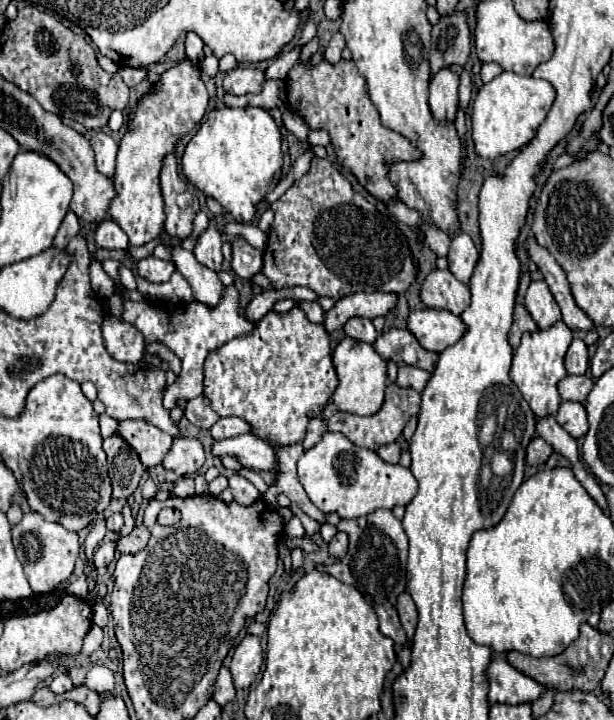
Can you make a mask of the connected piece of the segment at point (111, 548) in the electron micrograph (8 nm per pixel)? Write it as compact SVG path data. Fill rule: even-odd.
M119 538L113 540L113 542L103 542L103 544L95 550L95 566L107 566L107 564L113 562L117 542L119 542Z

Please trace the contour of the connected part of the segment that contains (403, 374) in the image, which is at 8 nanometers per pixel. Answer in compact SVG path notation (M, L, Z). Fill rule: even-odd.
M401 366L399 376L397 376L397 384L401 388L413 388L417 392L423 392L429 376L431 374L427 370L421 370L417 366Z

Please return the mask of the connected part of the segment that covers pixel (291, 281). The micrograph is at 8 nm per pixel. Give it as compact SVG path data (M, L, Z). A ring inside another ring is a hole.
M315 156L309 172L273 202L271 210L275 212L275 222L263 254L263 274L277 290L307 286L329 298L343 298L355 292L403 294L417 278L417 266L405 234L377 212L329 160Z

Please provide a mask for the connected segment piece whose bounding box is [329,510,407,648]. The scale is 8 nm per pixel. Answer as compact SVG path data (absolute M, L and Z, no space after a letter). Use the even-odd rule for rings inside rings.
M375 510L355 520L341 520L337 524L337 530L349 534L349 552L345 558L335 562L335 570L329 570L329 574L345 584L355 586L363 594L363 598L375 608L381 632L391 638L397 648L405 646L405 630L401 628L397 616L397 598L405 592L407 584L407 536L403 532L401 520L397 520L391 510Z

